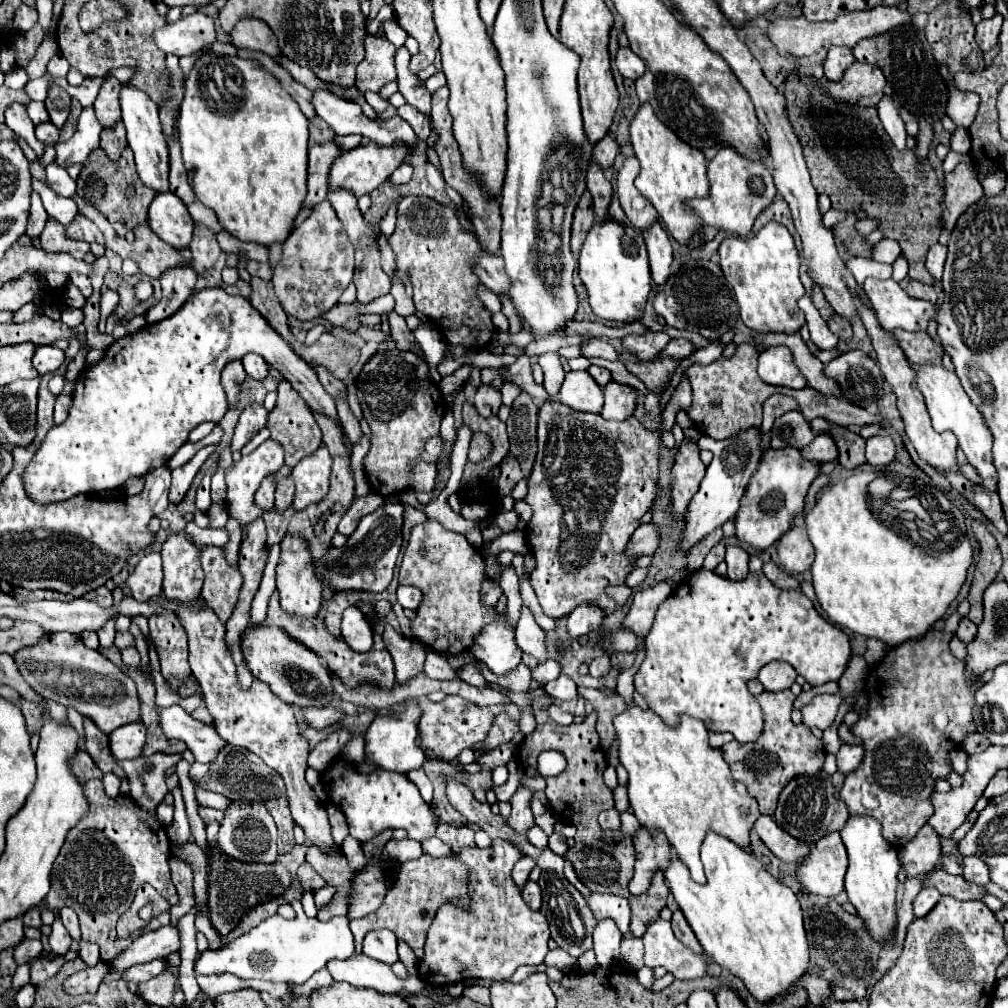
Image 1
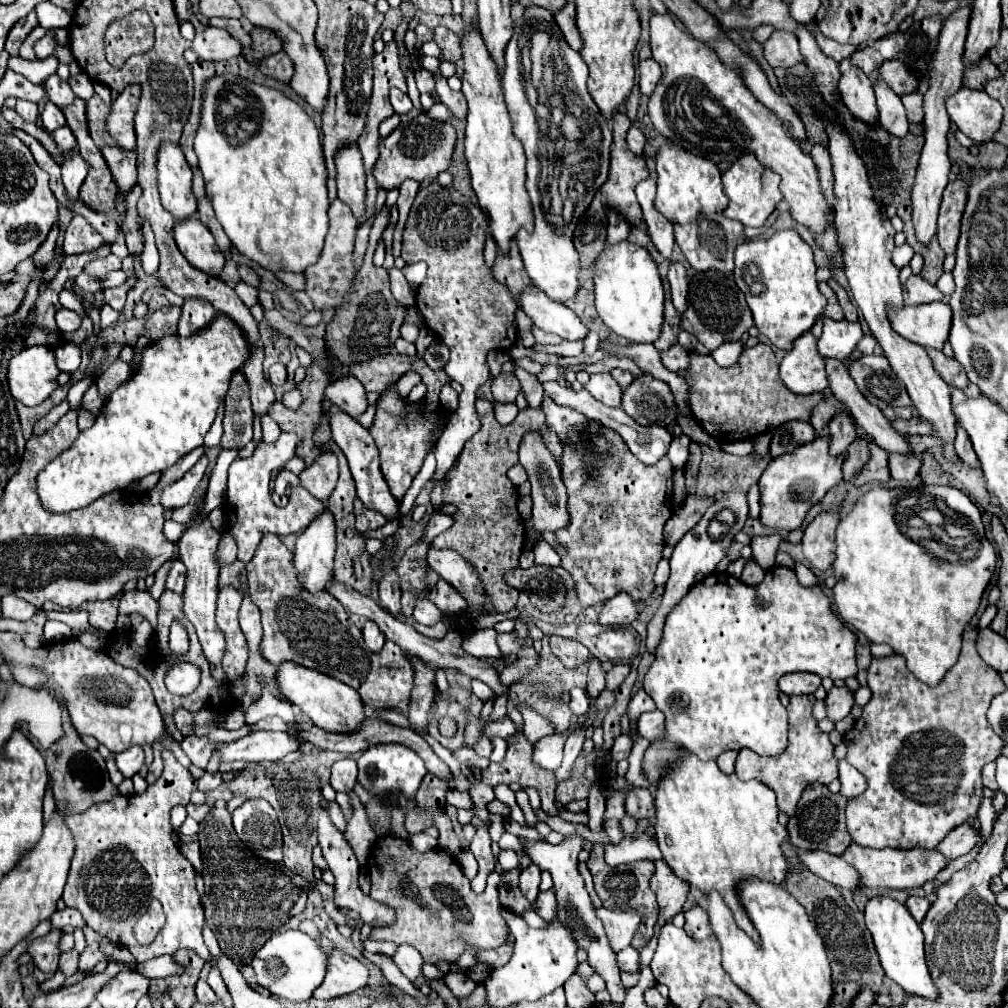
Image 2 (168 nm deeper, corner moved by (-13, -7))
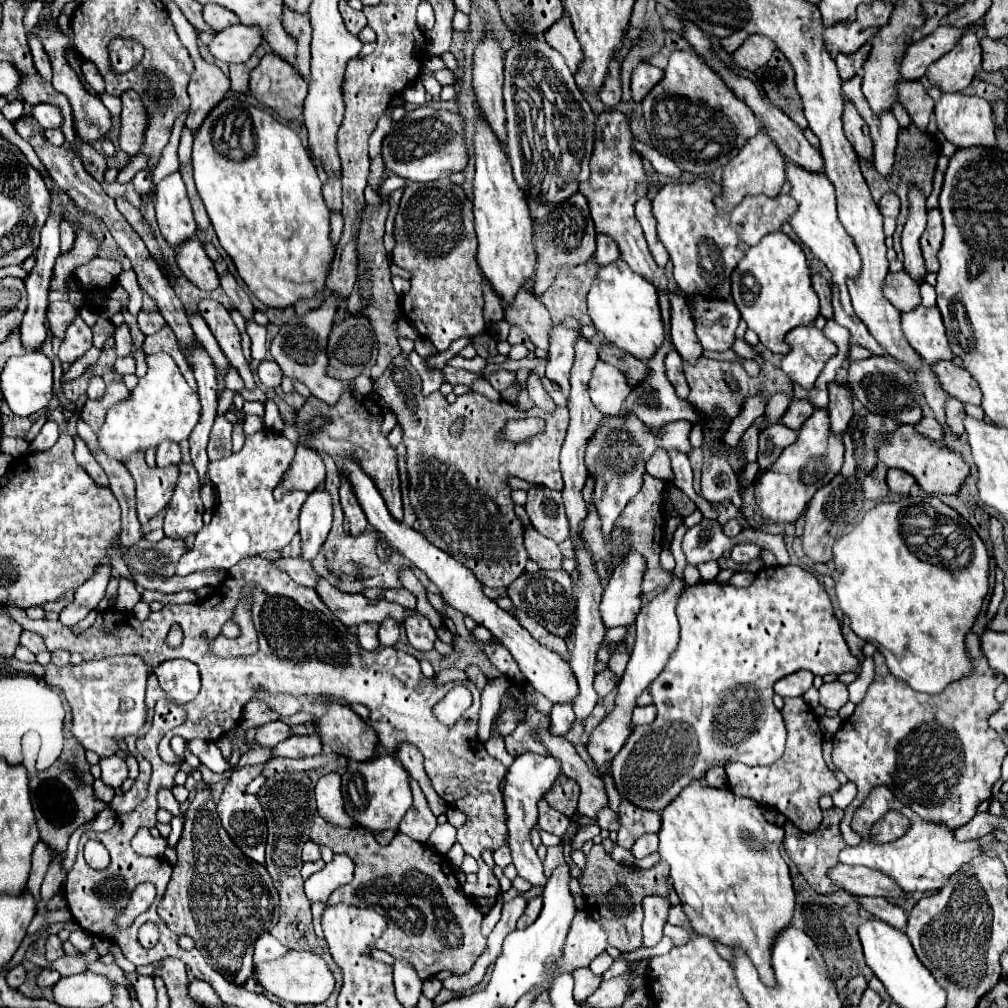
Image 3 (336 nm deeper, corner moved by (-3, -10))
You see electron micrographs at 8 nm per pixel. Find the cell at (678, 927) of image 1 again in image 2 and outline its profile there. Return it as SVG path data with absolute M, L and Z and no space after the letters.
M699 904L685 912L685 932L695 940L703 940L713 934L709 930L709 916Z

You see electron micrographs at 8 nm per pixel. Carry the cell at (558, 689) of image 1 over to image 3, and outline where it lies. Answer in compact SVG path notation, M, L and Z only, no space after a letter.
M555 703L553 705L553 711L551 711L551 733L553 735L565 735L571 727L571 723L575 721L575 715L573 715L573 709L571 709L571 703Z

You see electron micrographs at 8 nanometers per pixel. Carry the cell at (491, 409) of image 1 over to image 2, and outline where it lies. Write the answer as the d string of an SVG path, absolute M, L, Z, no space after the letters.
M501 372L497 378L493 378L491 390L493 390L493 398L497 402L515 402L517 394L521 392L521 386L513 374Z

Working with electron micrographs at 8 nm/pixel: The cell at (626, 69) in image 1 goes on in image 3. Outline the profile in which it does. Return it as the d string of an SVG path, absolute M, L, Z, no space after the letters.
M639 63L631 75L633 101L639 103L651 91L651 87L655 87L655 83L659 83L659 77L663 77L663 69L657 69L649 63Z

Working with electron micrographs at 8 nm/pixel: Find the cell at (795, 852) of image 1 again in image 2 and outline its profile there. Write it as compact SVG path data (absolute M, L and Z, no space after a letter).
M797 850L797 854L813 874L825 878L827 882L851 892L861 888L861 878L857 876L857 870L851 864L847 864L841 856L833 856L823 850L815 850L815 852Z

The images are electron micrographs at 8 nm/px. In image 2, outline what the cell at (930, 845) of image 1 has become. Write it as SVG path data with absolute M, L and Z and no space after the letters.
M963 824L957 826L953 832L949 832L949 836L937 846L937 850L943 852L947 860L953 860L957 856L967 854L977 844L983 844L979 828L973 824Z

